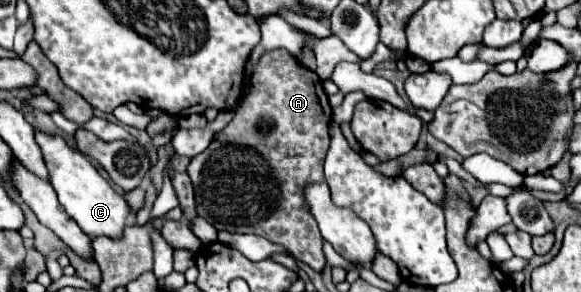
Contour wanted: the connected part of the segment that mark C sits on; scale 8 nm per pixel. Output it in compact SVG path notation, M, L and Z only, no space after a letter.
M35 129L35 141L43 153L43 161L49 169L49 183L53 185L59 203L69 213L69 217L89 235L89 237L121 237L125 219L131 215L125 199L99 175L93 163L79 151L71 149L65 139L57 133L45 133Z

